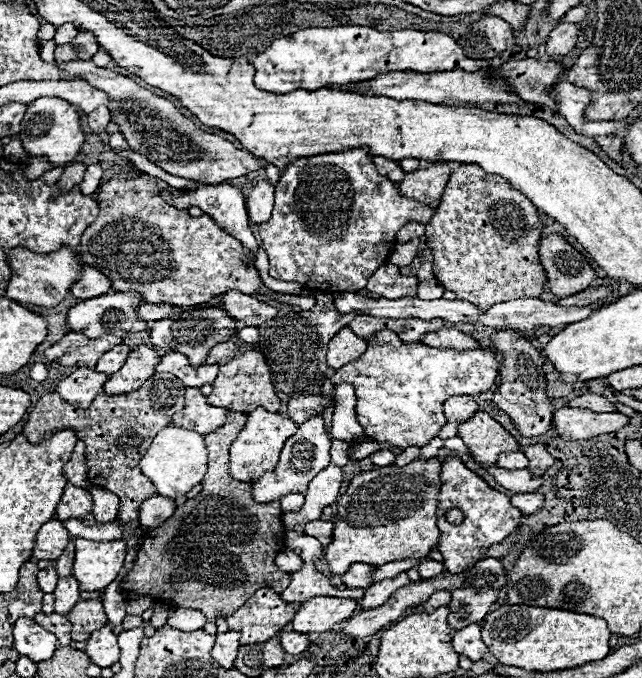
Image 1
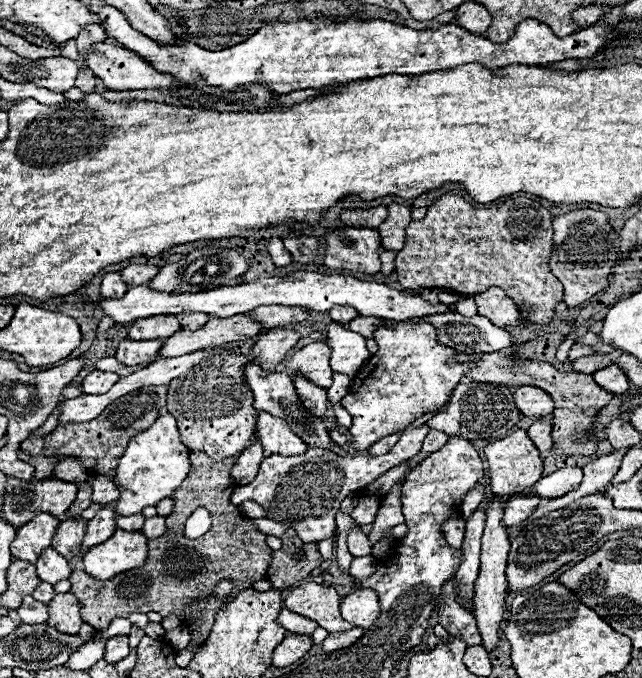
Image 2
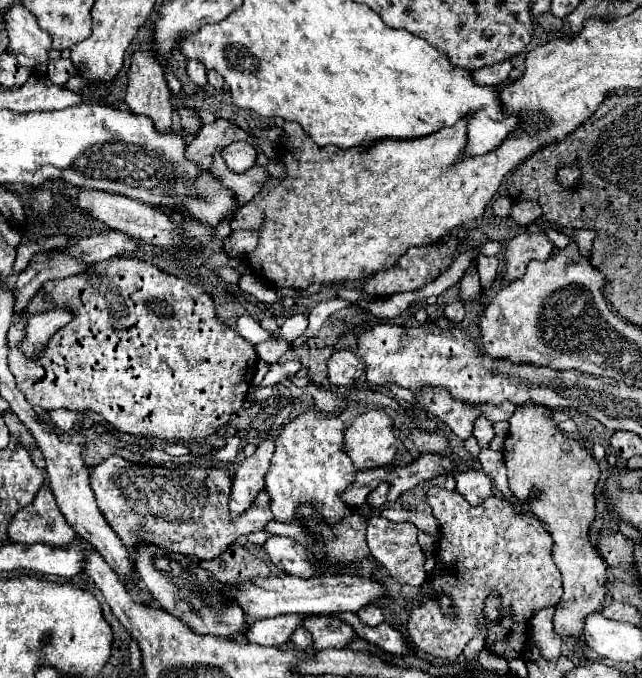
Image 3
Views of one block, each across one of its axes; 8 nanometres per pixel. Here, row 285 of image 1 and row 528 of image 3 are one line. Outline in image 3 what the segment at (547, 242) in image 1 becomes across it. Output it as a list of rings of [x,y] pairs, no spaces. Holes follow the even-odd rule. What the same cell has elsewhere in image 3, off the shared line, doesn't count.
[[[538,404],[518,406],[508,420],[510,430],[502,454],[512,494],[546,524],[554,540],[552,558],[564,584],[564,594],[552,618],[554,632],[560,638],[574,638],[576,644],[582,644],[584,618],[602,610],[608,580],[608,564],[590,538],[590,526],[596,518],[594,488],[600,478],[600,468],[586,448],[558,430],[552,414],[554,410]]]

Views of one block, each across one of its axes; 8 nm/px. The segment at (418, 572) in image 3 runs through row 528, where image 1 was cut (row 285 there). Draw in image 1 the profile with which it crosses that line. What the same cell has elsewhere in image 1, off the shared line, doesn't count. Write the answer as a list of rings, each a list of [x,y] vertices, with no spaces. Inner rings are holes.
[[[386,262],[372,274],[366,290],[382,298],[396,300],[402,296],[416,296],[416,286],[416,276],[402,276],[398,272],[398,266]]]

